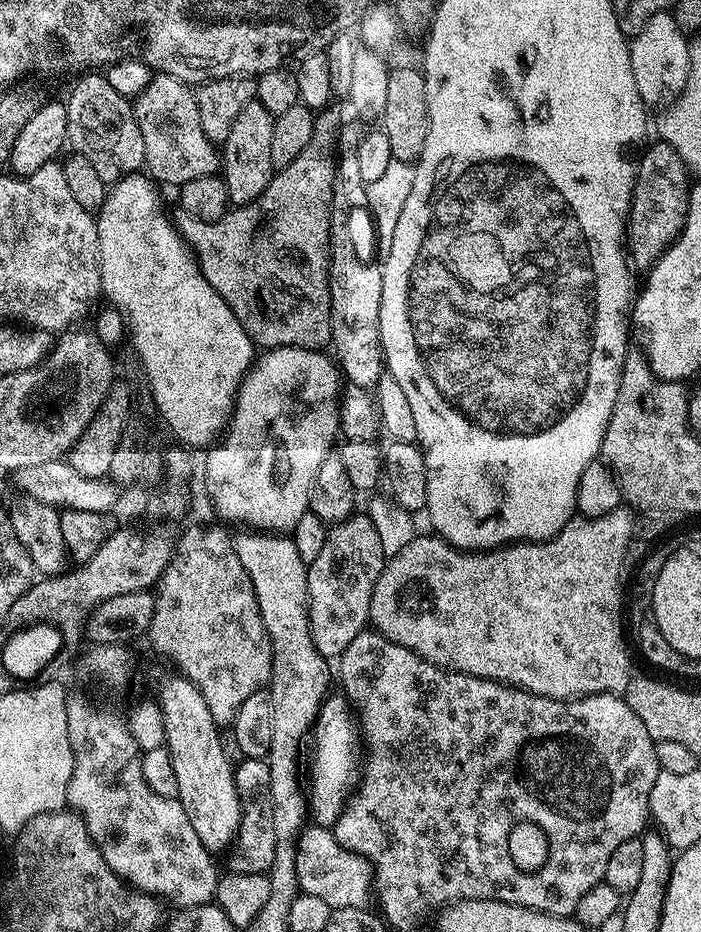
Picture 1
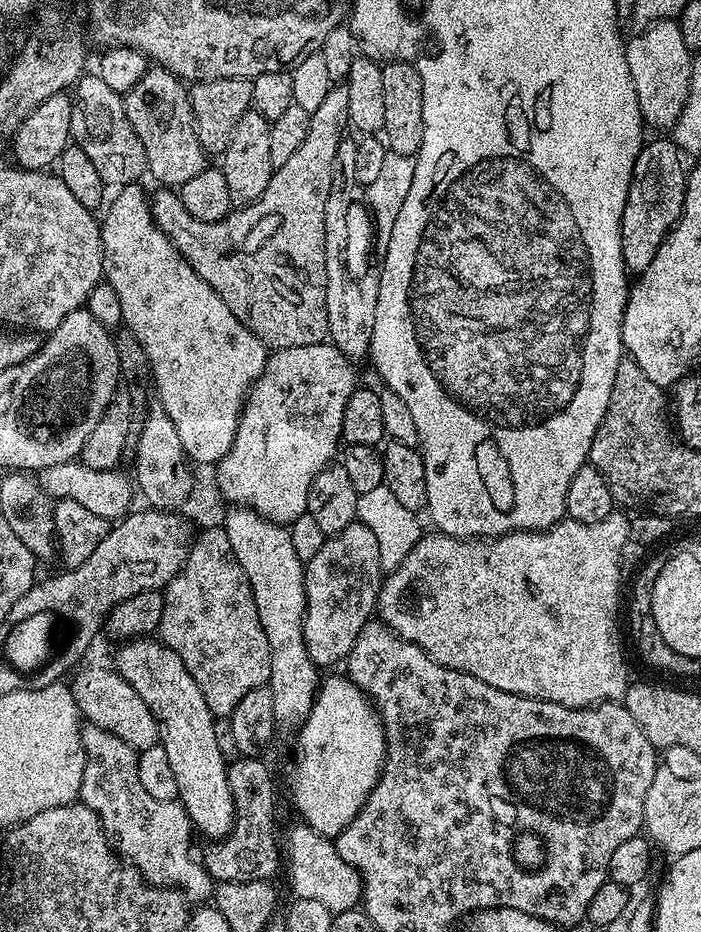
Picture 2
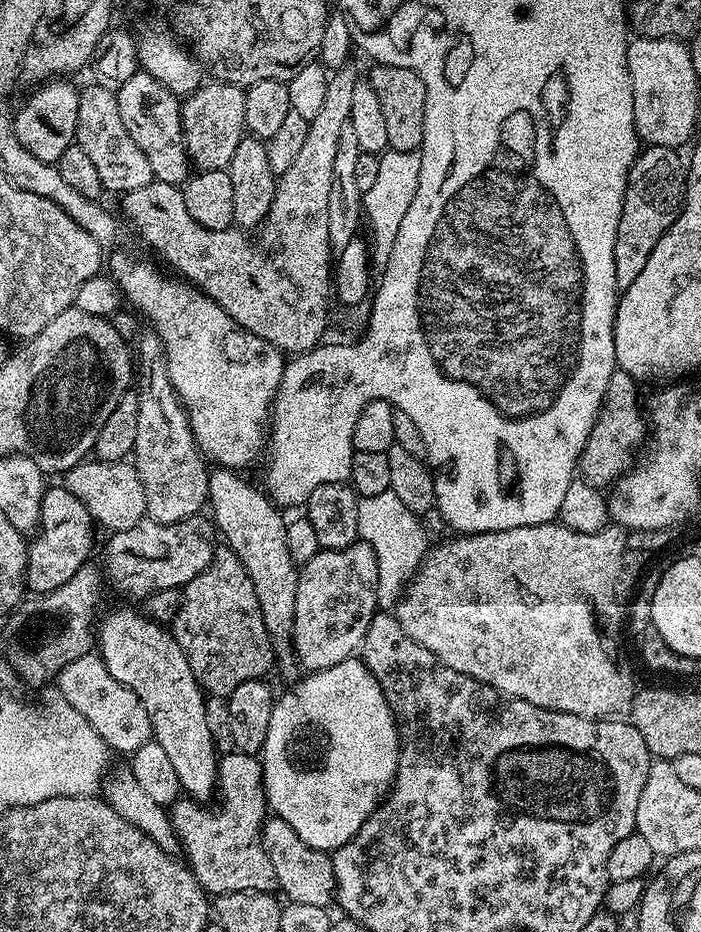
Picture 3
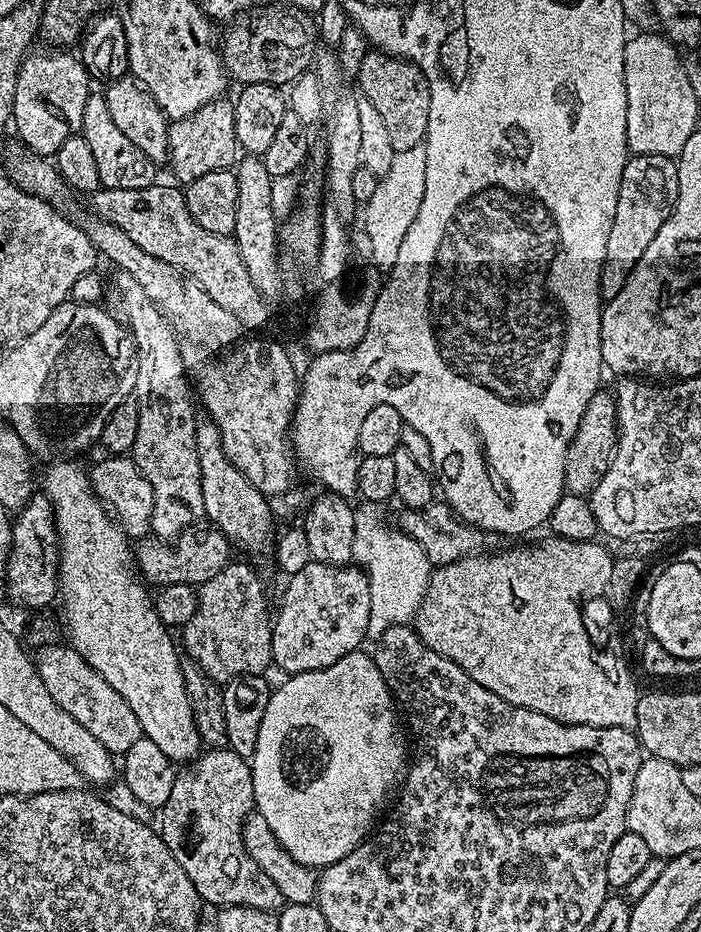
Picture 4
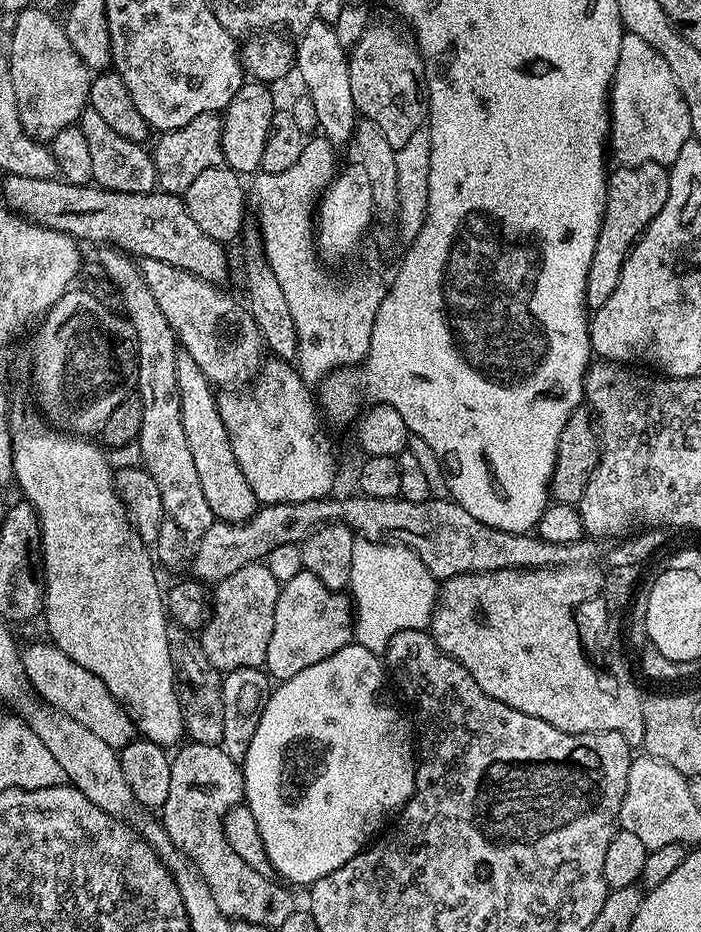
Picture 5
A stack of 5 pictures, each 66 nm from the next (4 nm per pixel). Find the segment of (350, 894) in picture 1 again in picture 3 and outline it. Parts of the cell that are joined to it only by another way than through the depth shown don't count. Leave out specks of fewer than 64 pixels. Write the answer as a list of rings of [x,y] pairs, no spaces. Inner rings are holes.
[[[274,814],[265,819],[262,839],[270,862],[274,862],[274,874],[279,891],[284,891],[289,901],[323,908],[328,908],[335,901],[336,879],[329,853],[306,846],[306,842],[302,842],[302,838],[298,838],[298,834],[294,834],[294,830],[290,830],[290,826]]]

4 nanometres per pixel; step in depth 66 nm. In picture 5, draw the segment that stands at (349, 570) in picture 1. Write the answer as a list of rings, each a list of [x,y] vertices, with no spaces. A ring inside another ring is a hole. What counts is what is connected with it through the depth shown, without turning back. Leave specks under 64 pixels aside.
[[[299,572],[294,574],[294,578],[290,578],[290,582],[281,584],[280,593],[278,594],[278,602],[274,606],[274,634],[270,634],[270,646],[266,646],[266,658],[263,667],[266,669],[269,677],[273,681],[289,680],[294,678],[294,674],[299,674],[301,670],[306,670],[306,666],[314,666],[314,662],[322,662],[322,658],[330,658],[330,654],[334,654],[338,650],[342,650],[347,644],[353,643],[354,640],[354,605],[343,591],[335,592],[326,586],[322,586],[322,582],[318,582],[318,578],[314,578],[314,574],[309,572]]]

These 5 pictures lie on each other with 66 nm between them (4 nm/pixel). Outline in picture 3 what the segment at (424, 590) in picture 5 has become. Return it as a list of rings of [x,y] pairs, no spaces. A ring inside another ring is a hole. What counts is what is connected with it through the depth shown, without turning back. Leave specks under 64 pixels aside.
[[[392,491],[360,497],[358,502],[358,537],[374,550],[378,562],[378,590],[376,602],[381,609],[392,610],[420,564],[428,555],[430,541],[420,525],[421,517],[406,510],[406,506]]]

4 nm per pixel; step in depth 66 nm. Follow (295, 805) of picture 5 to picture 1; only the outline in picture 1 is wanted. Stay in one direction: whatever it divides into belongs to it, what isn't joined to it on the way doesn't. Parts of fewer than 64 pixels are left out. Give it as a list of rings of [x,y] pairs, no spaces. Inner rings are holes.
[[[332,694],[320,708],[318,732],[320,728],[320,753],[312,766],[312,784],[310,780],[310,816],[317,825],[331,826],[336,823],[339,810],[346,796],[344,790],[352,776],[352,747],[357,747],[358,736],[354,731],[354,718],[350,705],[343,695]]]

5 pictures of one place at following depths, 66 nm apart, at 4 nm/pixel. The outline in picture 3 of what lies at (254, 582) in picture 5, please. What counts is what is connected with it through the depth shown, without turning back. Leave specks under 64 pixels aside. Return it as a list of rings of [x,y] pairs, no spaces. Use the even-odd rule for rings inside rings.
[[[227,546],[217,547],[212,561],[182,589],[180,608],[170,625],[172,637],[182,646],[190,662],[190,670],[201,689],[213,697],[226,698],[242,682],[267,677],[274,668],[272,639],[268,637],[266,622],[262,622],[262,606],[258,606],[258,594],[254,594],[254,582],[246,574],[246,566]]]

